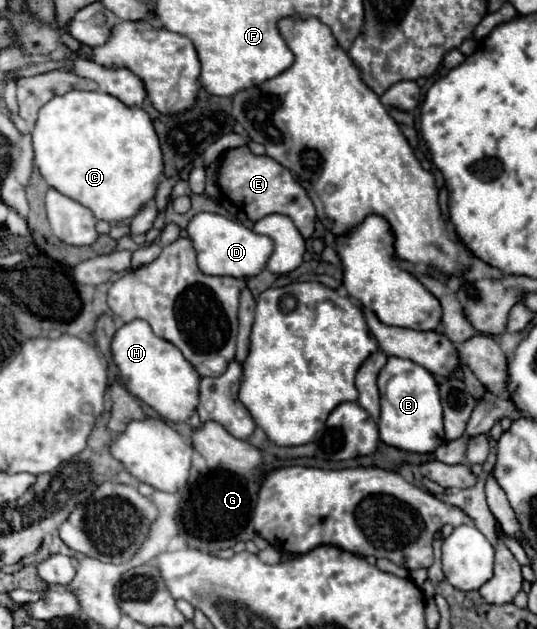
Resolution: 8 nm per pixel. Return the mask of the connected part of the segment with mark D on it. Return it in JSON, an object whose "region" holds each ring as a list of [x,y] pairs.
{"region":[[[198,213],[186,227],[188,237],[198,253],[198,265],[208,275],[228,275],[228,277],[256,277],[268,263],[272,255],[272,239],[254,233],[238,221],[232,221],[218,213]]]}

